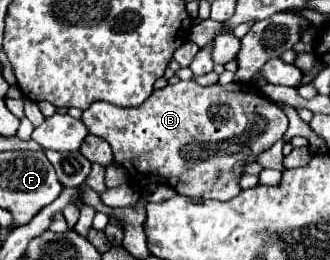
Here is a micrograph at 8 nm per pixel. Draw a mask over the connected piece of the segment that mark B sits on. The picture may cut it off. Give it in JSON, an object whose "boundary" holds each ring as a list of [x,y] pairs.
{"boundary":[[[195,81],[169,83],[163,89],[155,89],[139,107],[93,103],[83,111],[81,121],[87,125],[89,133],[111,145],[115,163],[121,163],[131,177],[135,169],[135,175],[141,175],[147,181],[167,183],[181,195],[219,201],[227,201],[241,191],[237,183],[243,175],[243,165],[255,161],[261,151],[275,145],[287,131],[285,113],[251,83],[229,83],[225,87],[221,83],[203,87]]]}

